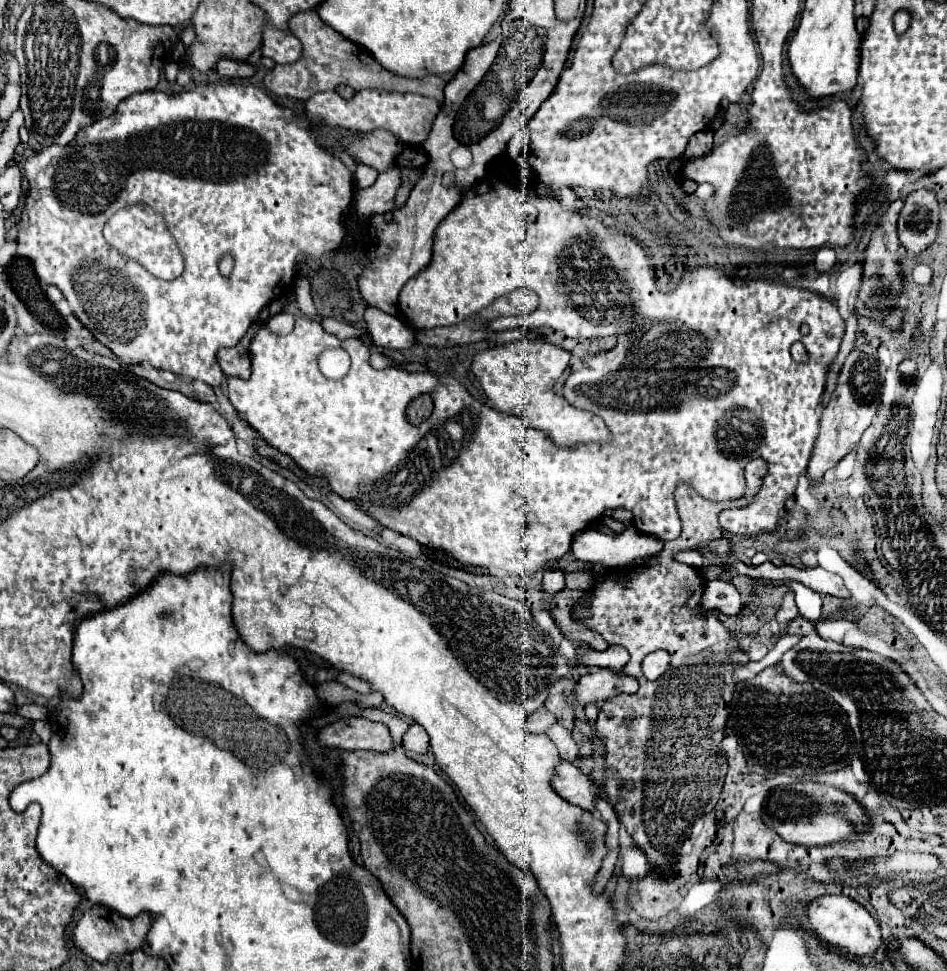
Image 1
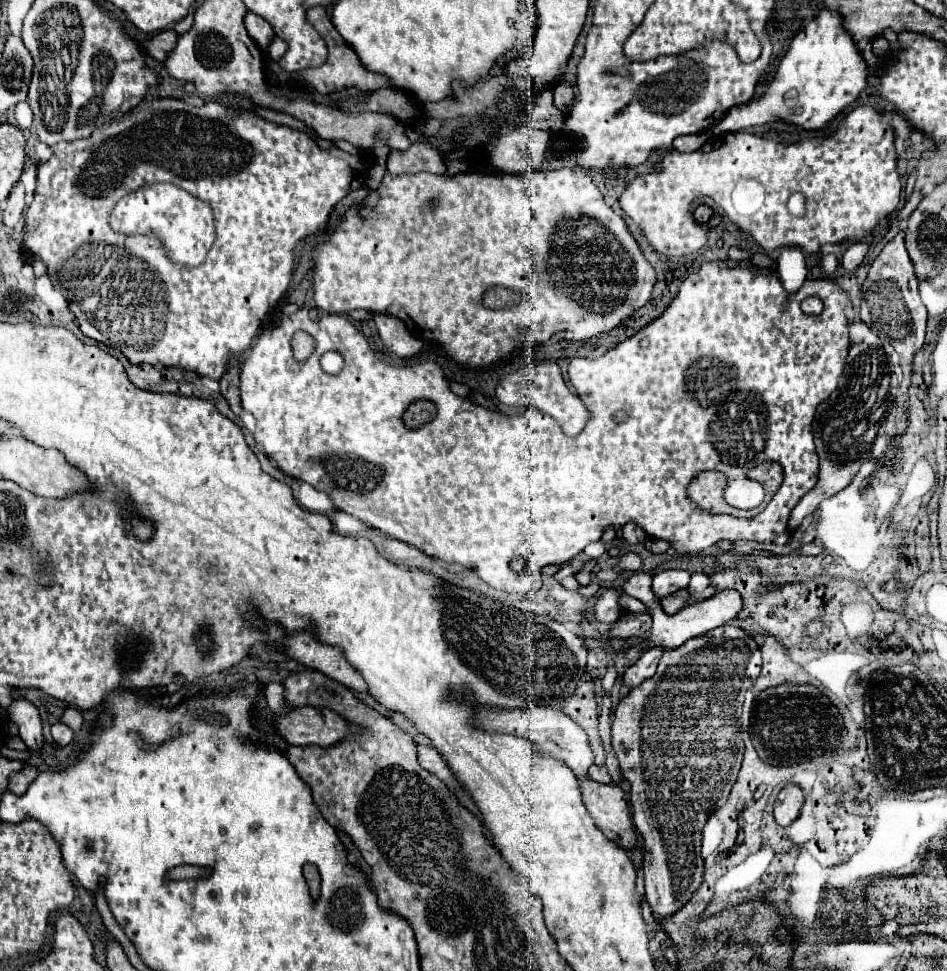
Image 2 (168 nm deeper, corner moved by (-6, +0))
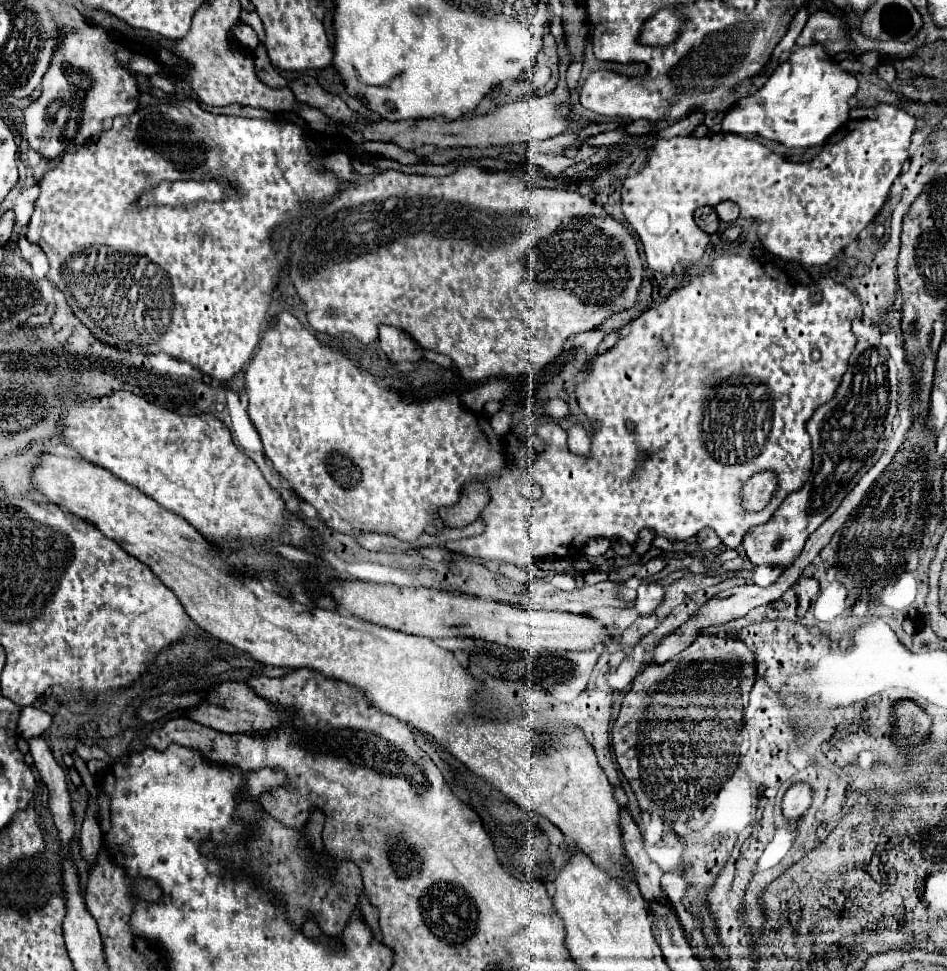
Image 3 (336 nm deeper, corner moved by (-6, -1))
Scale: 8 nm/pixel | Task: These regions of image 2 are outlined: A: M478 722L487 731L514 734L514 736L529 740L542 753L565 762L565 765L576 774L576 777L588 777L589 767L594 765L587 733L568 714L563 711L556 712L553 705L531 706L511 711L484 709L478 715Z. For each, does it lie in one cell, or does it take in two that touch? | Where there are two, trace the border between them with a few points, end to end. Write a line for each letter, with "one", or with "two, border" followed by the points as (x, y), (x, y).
A: one

